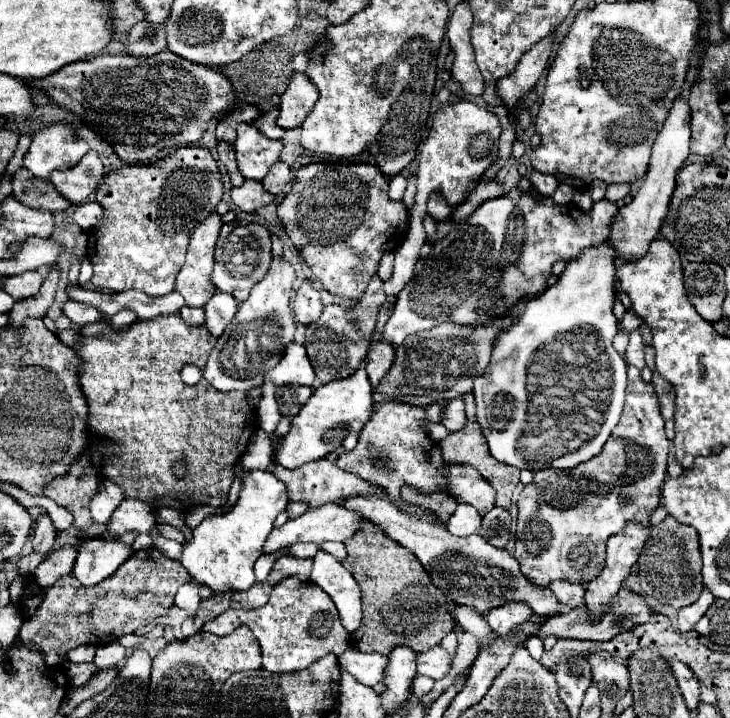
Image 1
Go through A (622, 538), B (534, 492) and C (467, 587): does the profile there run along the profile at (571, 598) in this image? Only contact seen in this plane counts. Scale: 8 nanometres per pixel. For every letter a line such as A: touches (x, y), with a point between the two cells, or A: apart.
A: touches (585, 593)
B: touches (565, 579)
C: touches (553, 594)

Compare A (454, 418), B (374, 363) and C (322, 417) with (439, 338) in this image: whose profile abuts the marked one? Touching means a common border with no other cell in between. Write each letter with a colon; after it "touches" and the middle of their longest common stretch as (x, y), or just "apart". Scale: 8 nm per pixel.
A: touches (453, 398)
B: touches (386, 372)
C: touches (371, 396)

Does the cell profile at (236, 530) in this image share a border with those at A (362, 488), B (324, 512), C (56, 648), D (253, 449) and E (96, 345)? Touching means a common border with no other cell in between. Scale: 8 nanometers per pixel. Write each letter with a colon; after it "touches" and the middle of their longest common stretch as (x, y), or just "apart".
A: touches (283, 482)
B: touches (264, 540)
C: touches (188, 573)
D: touches (252, 469)
E: touches (233, 467)

